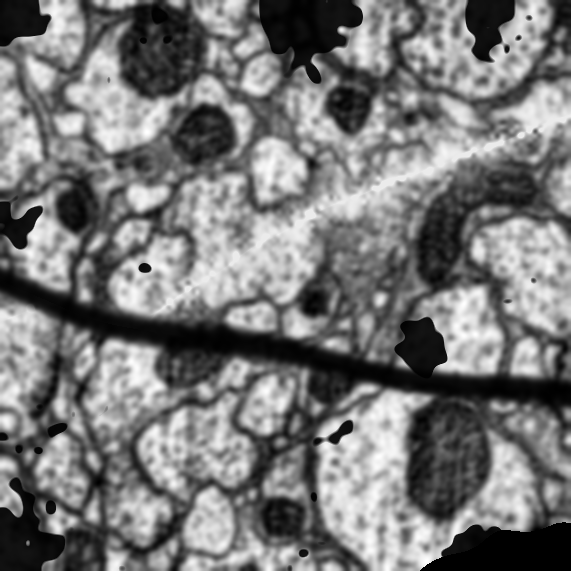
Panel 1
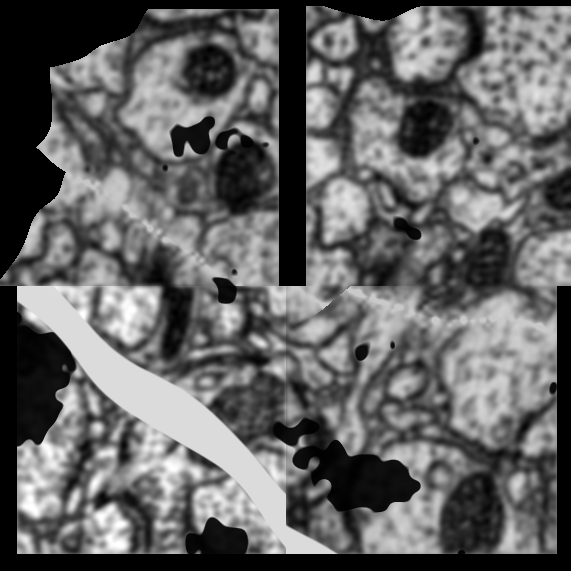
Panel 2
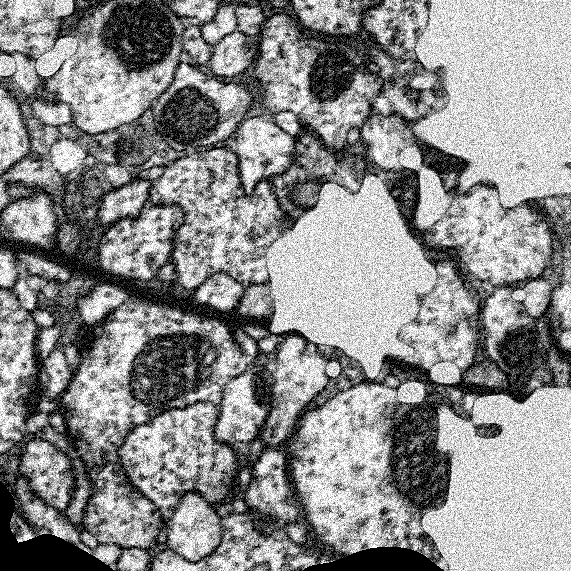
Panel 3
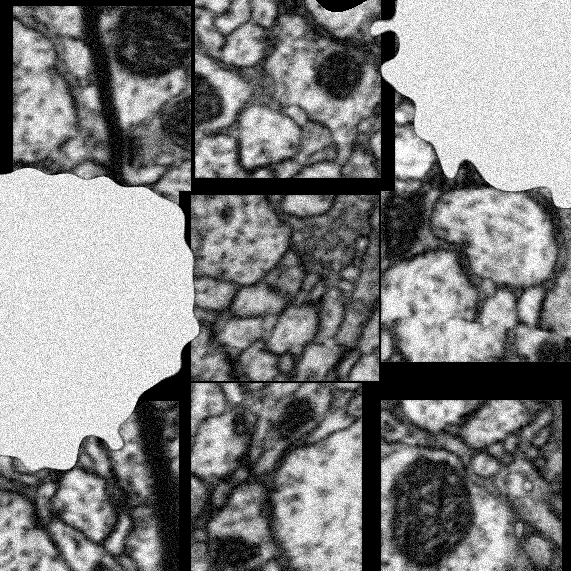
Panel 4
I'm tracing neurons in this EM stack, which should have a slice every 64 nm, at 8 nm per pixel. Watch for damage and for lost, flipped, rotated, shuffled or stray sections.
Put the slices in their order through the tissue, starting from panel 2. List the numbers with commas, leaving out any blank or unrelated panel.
2, 3, 4, 1

